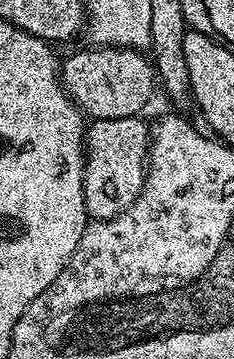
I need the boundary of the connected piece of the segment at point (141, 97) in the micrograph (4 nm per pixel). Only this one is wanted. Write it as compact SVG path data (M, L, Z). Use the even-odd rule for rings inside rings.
M90 48L79 49L67 58L64 56L61 61L59 80L72 103L80 113L96 121L140 116L155 89L157 93L154 64L137 49Z

